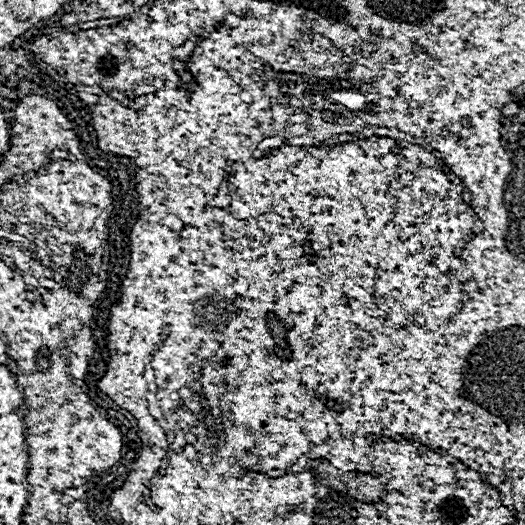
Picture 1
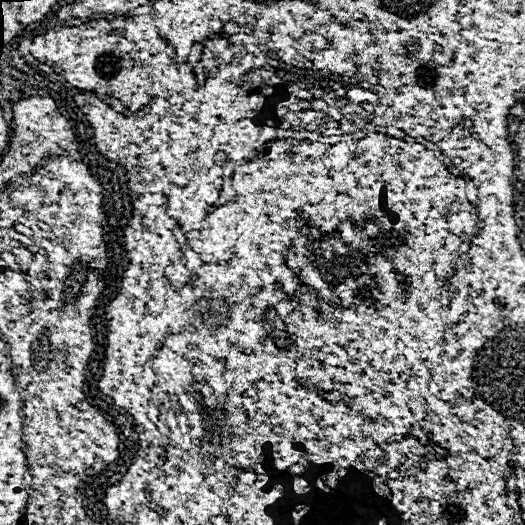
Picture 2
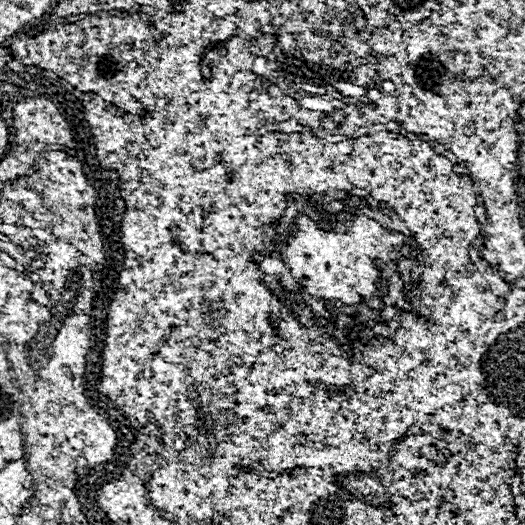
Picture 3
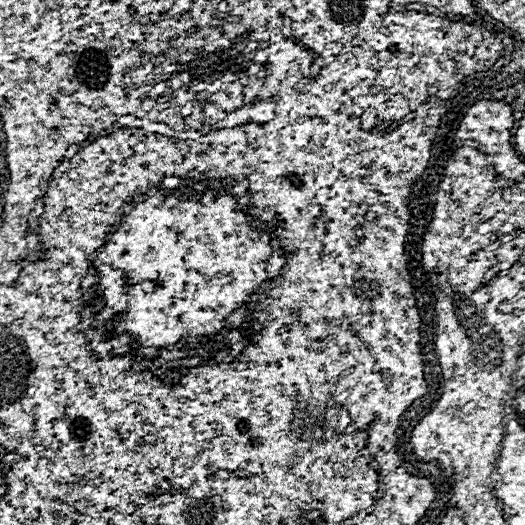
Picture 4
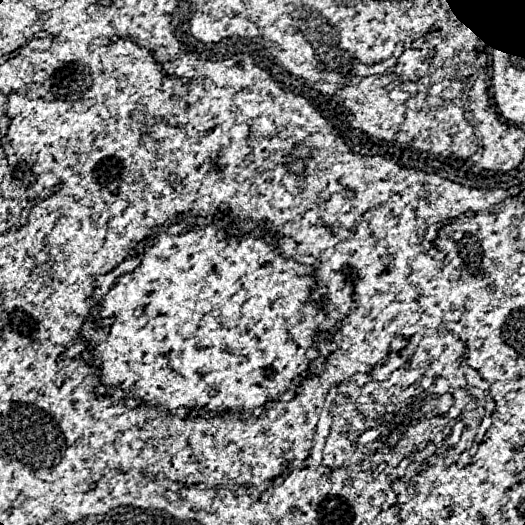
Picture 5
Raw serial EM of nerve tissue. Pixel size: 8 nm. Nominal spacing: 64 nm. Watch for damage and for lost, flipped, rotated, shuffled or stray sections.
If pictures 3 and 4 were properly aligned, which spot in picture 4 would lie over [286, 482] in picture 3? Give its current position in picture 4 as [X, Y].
[238, 482]

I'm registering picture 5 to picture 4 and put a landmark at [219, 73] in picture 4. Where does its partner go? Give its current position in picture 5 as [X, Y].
[399, 401]

